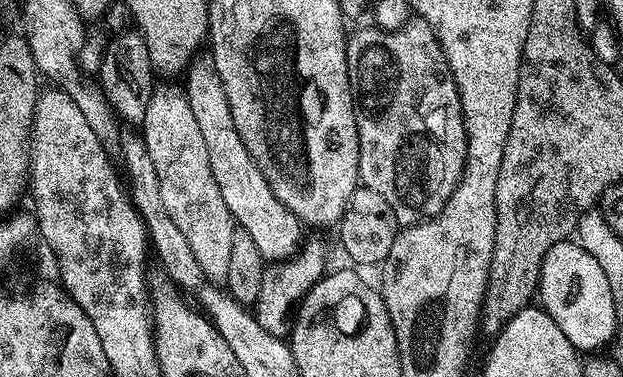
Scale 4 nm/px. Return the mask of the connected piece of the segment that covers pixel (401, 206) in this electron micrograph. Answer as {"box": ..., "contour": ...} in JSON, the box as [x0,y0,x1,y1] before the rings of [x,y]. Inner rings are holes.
{"box":[345,16,469,226],"contour":[[[414,16],[396,31],[382,31],[376,27],[359,30],[348,38],[345,54],[359,137],[357,175],[360,184],[387,199],[398,226],[418,225],[437,216],[460,183],[469,154],[459,90],[439,39],[425,20]]]}

